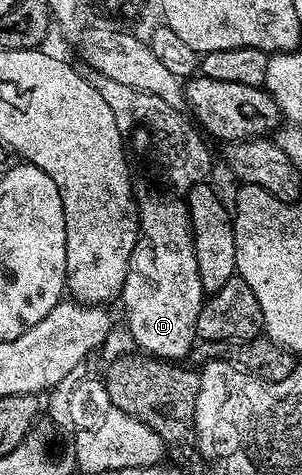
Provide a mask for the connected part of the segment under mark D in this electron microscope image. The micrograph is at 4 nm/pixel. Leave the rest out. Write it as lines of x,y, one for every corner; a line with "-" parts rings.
138,188
135,193
135,200
137,202
137,215
139,218
139,232
137,234
137,242
135,247
129,253
129,270
125,276
125,282
121,288
120,300
125,301
125,317
129,320
129,333
133,336
133,341
138,350
142,354
150,357
157,357
163,361
172,361
174,363
181,363
192,354
195,342
198,340
197,336
197,320
199,319
199,311
207,296
204,289
201,287
201,280
199,279
199,263
195,255
195,247
193,245
193,224
189,221
189,206
184,200
176,201
173,197
156,197
149,189

